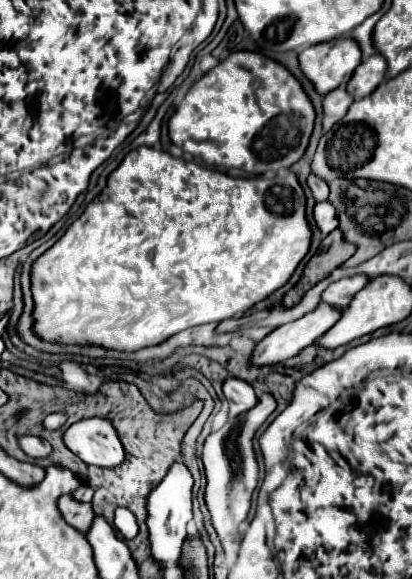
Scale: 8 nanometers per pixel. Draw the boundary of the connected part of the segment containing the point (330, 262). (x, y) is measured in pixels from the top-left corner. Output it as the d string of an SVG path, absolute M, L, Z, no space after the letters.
M335 229L333 233L329 233L323 239L319 253L315 257L311 257L311 261L307 263L307 267L303 271L299 285L293 289L295 291L309 291L313 285L317 285L321 279L325 279L333 269L343 265L353 253L355 253L355 245L347 243L343 239L341 231Z

